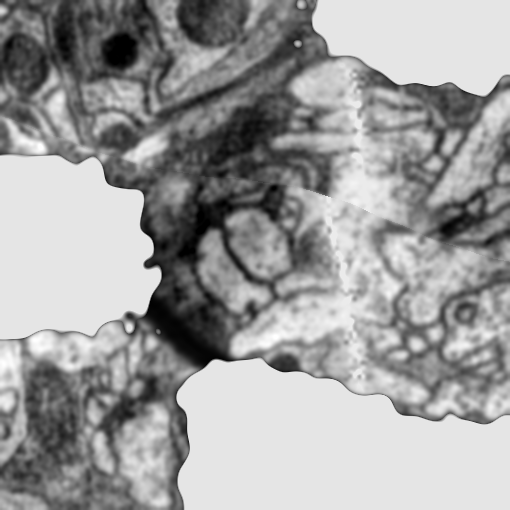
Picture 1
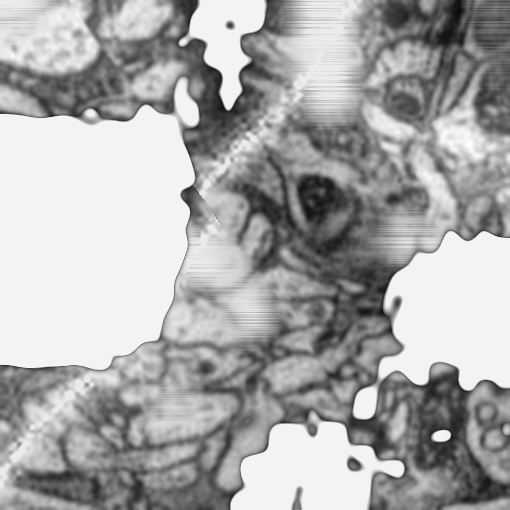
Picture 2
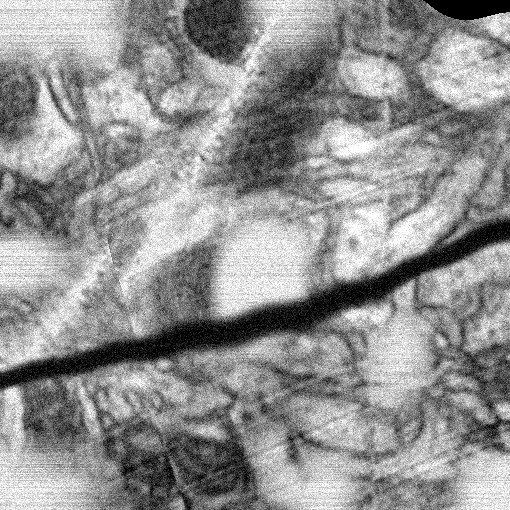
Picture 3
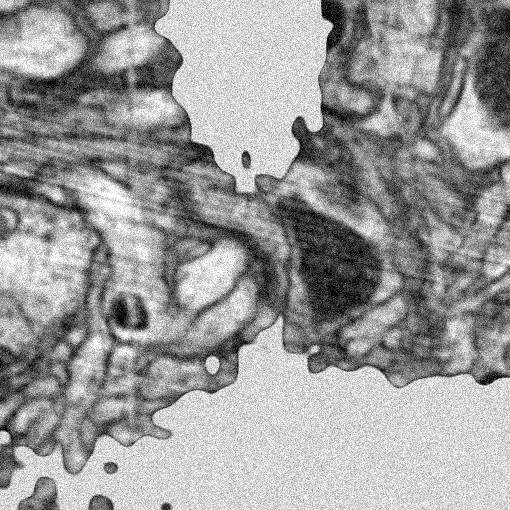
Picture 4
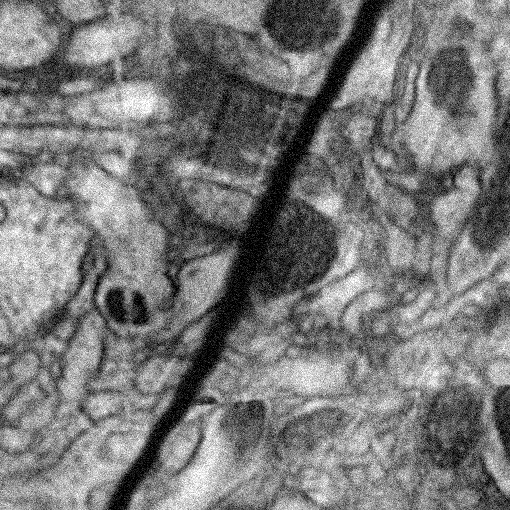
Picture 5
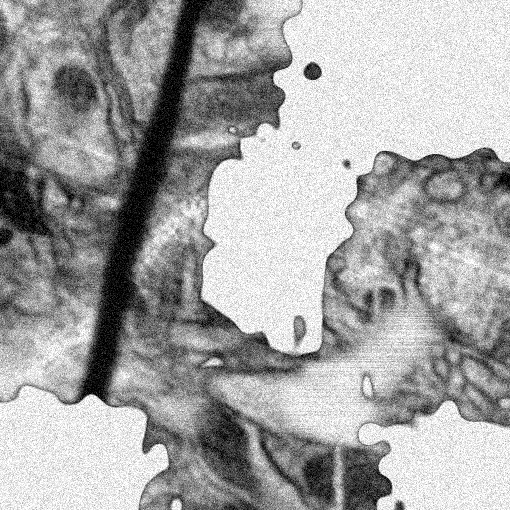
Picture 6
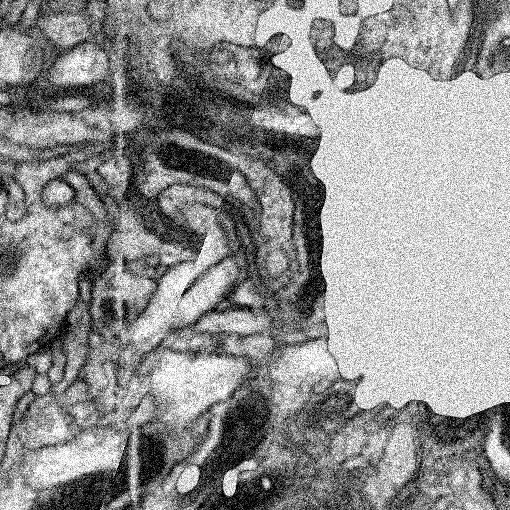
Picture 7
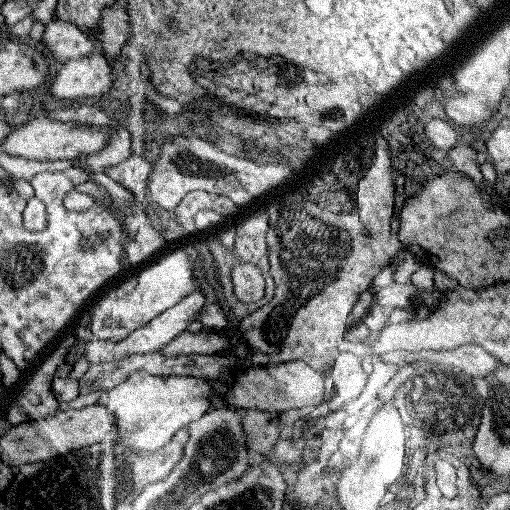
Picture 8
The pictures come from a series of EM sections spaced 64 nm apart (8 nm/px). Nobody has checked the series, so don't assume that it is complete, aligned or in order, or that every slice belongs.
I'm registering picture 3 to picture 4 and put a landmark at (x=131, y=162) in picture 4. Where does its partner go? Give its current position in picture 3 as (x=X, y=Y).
(x=387, y=200)

